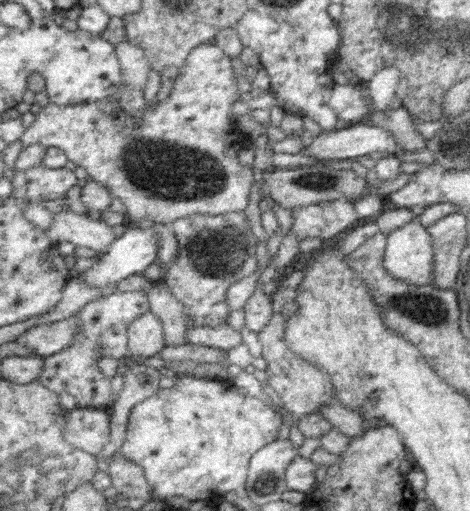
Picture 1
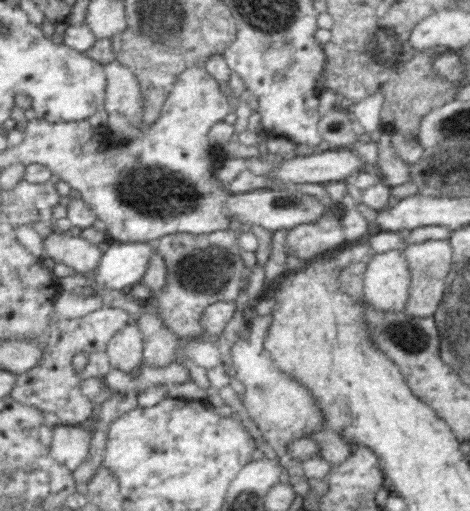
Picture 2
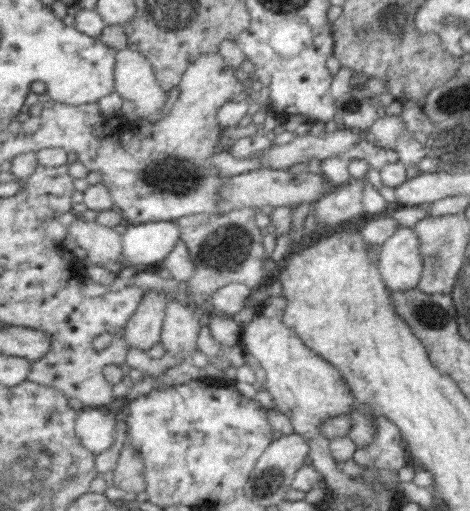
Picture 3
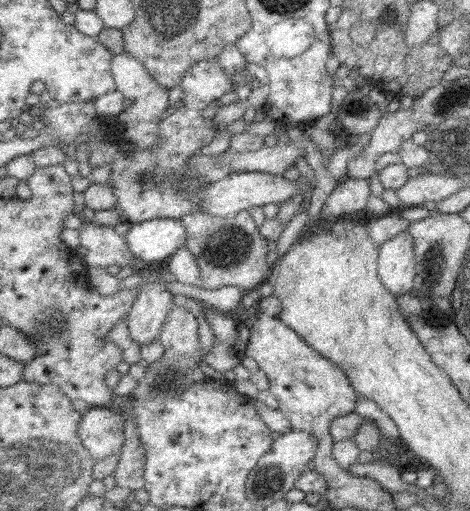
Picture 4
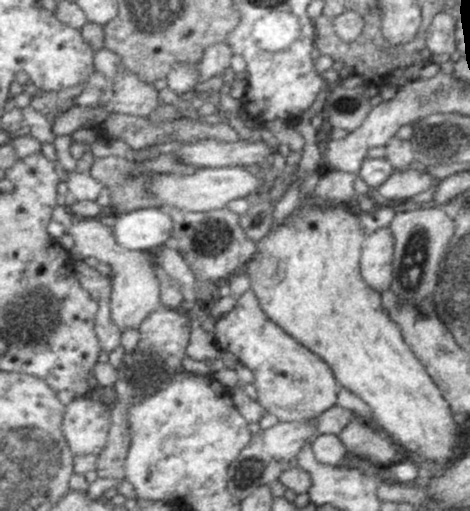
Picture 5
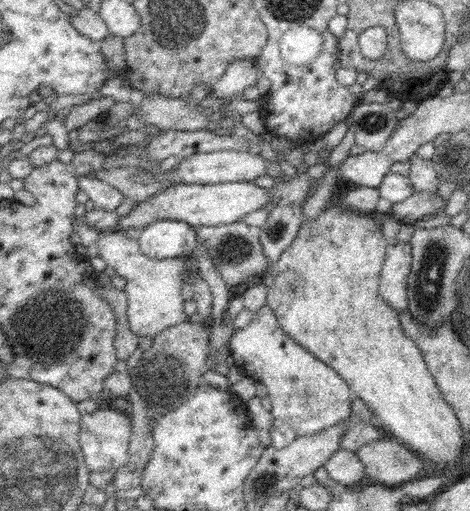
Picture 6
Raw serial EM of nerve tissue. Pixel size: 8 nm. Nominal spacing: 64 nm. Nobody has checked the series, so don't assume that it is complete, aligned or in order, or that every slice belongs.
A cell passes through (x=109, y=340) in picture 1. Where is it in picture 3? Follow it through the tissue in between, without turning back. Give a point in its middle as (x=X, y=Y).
(x=22, y=276)

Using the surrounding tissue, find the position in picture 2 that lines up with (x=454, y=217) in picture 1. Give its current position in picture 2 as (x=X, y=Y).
(x=437, y=243)

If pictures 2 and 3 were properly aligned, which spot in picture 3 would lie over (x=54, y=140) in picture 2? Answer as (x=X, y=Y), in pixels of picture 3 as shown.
(x=68, y=124)

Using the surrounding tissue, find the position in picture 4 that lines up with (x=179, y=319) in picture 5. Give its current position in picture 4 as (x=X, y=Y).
(x=197, y=327)

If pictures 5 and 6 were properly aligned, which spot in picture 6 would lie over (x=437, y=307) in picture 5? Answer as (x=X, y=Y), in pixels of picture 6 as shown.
(x=455, y=324)

